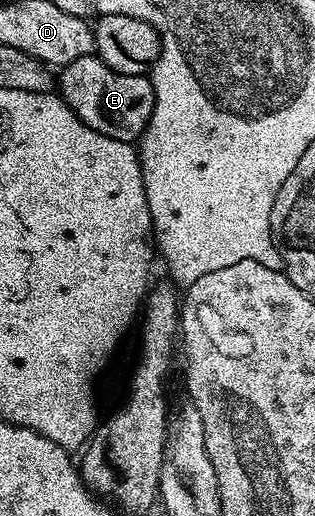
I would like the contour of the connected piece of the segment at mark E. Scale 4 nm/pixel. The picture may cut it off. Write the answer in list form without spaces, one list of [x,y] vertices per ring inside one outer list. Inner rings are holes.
[[[86,54],[81,60],[62,67],[57,74],[57,90],[85,125],[122,142],[142,139],[155,107],[153,84],[147,74],[113,72],[95,54]]]

